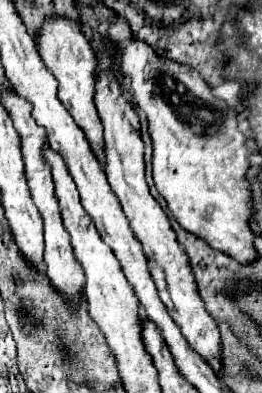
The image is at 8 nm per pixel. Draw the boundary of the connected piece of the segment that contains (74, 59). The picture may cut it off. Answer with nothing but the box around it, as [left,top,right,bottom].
[35,16,105,168]

